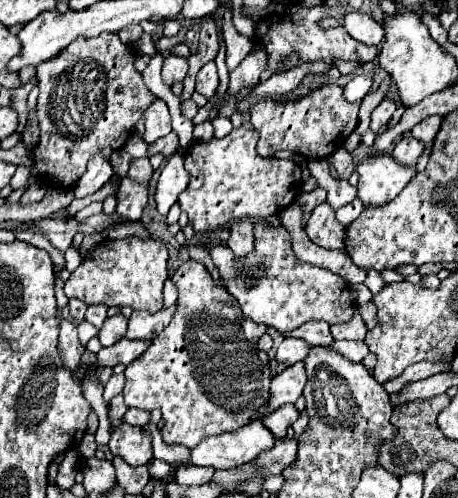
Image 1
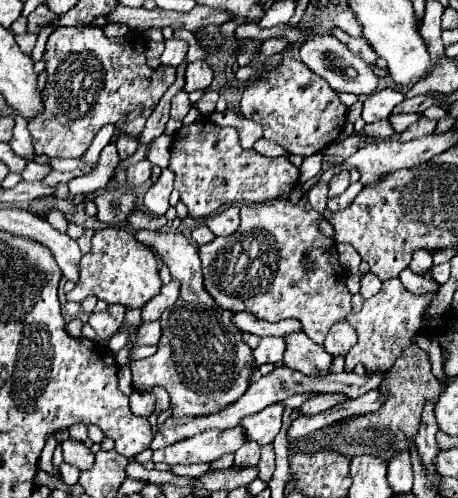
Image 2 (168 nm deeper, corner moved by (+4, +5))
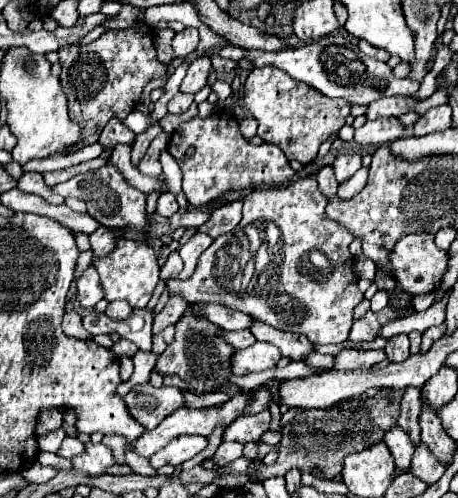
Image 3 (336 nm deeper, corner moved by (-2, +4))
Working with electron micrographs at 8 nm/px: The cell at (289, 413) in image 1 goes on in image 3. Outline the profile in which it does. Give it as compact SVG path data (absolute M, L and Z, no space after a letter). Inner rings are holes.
M262 411L252 417L238 417L226 427L222 439L229 442L258 442L262 433L270 429L270 411Z

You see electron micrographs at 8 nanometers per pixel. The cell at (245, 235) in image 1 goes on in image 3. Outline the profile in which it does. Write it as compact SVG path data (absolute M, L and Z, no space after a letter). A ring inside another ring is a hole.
M232 201L224 207L218 207L210 219L198 227L200 233L206 233L210 237L218 237L218 235L224 235L228 231L232 231L242 219L242 203L240 201Z

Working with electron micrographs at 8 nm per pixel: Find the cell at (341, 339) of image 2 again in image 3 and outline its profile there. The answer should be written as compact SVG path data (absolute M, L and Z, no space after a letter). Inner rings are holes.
M342 349L334 359L334 369L370 369L372 365L386 359L386 353L380 351L356 351L356 349Z

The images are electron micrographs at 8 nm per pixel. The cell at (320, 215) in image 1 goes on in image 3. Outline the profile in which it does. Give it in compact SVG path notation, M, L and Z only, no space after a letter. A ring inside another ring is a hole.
M332 165L322 167L322 169L316 173L316 181L318 181L320 191L322 191L326 197L334 197L336 189L338 189L338 181L336 181L336 177L334 177Z

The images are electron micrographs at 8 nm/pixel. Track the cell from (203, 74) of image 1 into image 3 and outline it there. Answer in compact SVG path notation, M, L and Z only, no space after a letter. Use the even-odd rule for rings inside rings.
M208 57L194 59L194 61L188 65L188 71L186 71L186 77L184 77L182 85L180 85L180 91L182 91L182 93L198 93L198 91L206 85L210 67L212 67L212 63L210 63Z

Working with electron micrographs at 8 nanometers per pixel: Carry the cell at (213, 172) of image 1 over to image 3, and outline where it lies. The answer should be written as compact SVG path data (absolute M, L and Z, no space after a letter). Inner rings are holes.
M214 109L218 115L210 115L208 119L194 117L186 123L182 123L170 137L168 153L178 161L182 169L182 191L192 207L206 207L214 199L222 197L226 191L242 191L250 185L254 187L274 187L288 183L296 173L288 165L286 155L280 147L262 143L252 145L244 139L240 133L240 127L236 123L236 117L228 109ZM194 149L194 153L188 157L186 151Z

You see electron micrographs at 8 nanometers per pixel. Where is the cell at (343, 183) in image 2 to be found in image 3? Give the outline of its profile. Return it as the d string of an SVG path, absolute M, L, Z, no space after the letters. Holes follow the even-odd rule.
M342 153L334 159L332 167L336 171L336 179L342 183L350 179L362 167L362 155L360 153Z

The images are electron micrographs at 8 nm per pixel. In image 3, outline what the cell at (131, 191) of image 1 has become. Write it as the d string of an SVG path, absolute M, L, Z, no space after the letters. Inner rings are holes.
M160 133L152 143L150 143L150 147L148 147L148 151L146 151L146 155L144 155L144 159L140 161L140 165L138 165L138 171L142 173L142 175L158 175L158 173L162 173L162 167L160 167L160 155L162 155L162 151L166 149L166 145L168 145L168 135L166 133Z

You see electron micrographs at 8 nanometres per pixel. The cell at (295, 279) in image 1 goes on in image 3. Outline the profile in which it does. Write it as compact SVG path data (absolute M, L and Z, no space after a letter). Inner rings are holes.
M314 175L292 181L286 187L254 189L242 203L246 209L238 229L264 219L276 223L280 231L264 269L256 271L250 281L244 281L244 263L236 255L238 237L234 229L212 241L200 255L190 279L168 281L170 295L182 295L188 303L222 303L234 311L254 315L280 331L306 335L318 345L344 343L352 327L354 307L364 299L356 285L354 257L348 251L354 235L326 217L324 207L328 199L320 193Z

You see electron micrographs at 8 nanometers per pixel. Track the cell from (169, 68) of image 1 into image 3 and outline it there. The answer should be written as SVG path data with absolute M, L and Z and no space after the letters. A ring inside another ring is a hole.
M186 27L184 31L176 33L174 39L172 39L172 47L174 47L174 53L184 57L184 55L190 55L196 47L198 47L198 41L200 41L200 35L198 35L198 29L194 27Z

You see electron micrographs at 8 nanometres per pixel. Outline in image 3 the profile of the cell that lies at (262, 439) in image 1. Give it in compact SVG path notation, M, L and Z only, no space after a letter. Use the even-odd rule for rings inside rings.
M180 435L174 441L170 441L166 447L162 447L158 453L154 453L150 457L150 465L154 469L162 469L166 465L170 467L182 465L184 461L204 451L206 445L208 445L208 439L202 435Z

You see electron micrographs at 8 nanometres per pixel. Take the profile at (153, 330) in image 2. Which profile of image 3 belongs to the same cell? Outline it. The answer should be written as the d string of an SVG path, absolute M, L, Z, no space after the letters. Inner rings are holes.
M180 295L170 297L168 303L164 305L164 309L154 315L154 333L160 333L166 329L166 325L176 323L186 309L188 309L188 301L184 301L184 297L180 297Z

